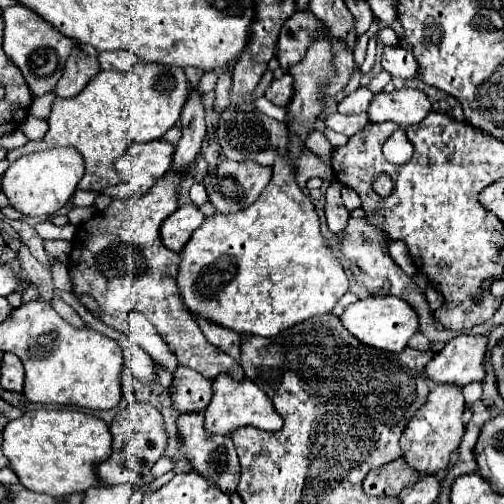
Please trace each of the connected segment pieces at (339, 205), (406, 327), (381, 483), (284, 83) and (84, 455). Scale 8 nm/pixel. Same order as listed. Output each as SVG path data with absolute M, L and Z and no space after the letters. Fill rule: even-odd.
M331 180L329 188L325 190L325 218L327 218L327 226L333 234L343 234L347 222L349 222L349 212L347 208L343 206L343 200L341 200L341 188L343 184L337 182L337 180Z
M369 296L365 300L359 300L341 314L341 320L343 326L351 330L351 334L357 336L363 344L387 352L405 350L409 340L419 334L419 316L415 314L415 310L411 310L411 306L407 306L407 302L395 296Z
M403 458L383 464L371 470L363 482L363 490L369 496L397 496L405 486L417 482L421 474L415 474Z
M283 74L279 80L273 80L271 86L267 88L265 96L273 102L273 104L281 104L281 106L287 106L293 98L293 92L295 92L295 84L293 84L293 76L291 74ZM279 96L279 100L277 100Z
M79 410L27 412L7 422L3 430L3 454L25 488L63 498L85 492L99 482L97 468L111 454L111 432L101 418Z

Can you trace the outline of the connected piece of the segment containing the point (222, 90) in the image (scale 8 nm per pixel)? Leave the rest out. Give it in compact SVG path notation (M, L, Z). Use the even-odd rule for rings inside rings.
M229 66L219 74L219 80L217 80L217 86L215 86L215 114L221 116L221 110L227 108L231 104L229 100L229 92L231 92L231 70Z

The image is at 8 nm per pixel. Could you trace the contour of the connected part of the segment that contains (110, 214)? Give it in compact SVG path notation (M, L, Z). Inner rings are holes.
M169 170L167 174L163 174L163 178L157 178L155 184L151 186L151 190L139 198L113 198L111 204L99 212L97 216L93 216L91 220L83 222L81 226L77 226L79 230L75 232L73 238L73 250L69 256L69 276L73 282L73 294L89 294L93 296L101 308L101 320L124 334L125 316L131 310L137 310L141 314L147 316L147 320L157 328L157 332L163 336L163 340L169 344L169 348L177 354L179 364L185 364L193 370L199 370L205 378L213 380L217 374L229 374L235 380L245 378L243 368L239 366L239 362L235 362L231 356L223 354L221 350L215 350L215 346L211 346L207 342L207 338L203 338L203 332L199 330L195 318L191 318L191 310L187 310L187 306L183 306L183 298L179 298L179 286L177 286L177 270L179 270L179 252L167 250L167 246L163 246L161 242L161 224L165 222L165 218L169 214L173 214L179 208L179 190L181 182L185 180L187 172L183 174L175 174L175 170Z

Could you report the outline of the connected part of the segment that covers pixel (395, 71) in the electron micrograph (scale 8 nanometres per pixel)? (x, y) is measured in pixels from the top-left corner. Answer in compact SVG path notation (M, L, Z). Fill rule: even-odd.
M385 46L381 64L391 76L399 76L403 80L417 78L419 74L419 64L415 62L415 56L409 50L399 46Z

